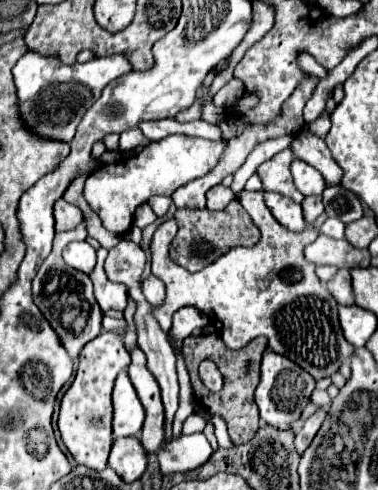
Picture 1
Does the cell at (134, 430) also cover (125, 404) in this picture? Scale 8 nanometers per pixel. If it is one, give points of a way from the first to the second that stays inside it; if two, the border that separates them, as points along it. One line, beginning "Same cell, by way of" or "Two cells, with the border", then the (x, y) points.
Same cell, by way of (127, 417)

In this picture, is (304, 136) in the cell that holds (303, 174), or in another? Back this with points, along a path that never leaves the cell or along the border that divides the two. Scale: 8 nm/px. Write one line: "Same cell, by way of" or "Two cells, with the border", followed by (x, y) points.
Two cells, with the border (295, 159), (303, 160), (318, 170), (324, 177), (327, 187)

